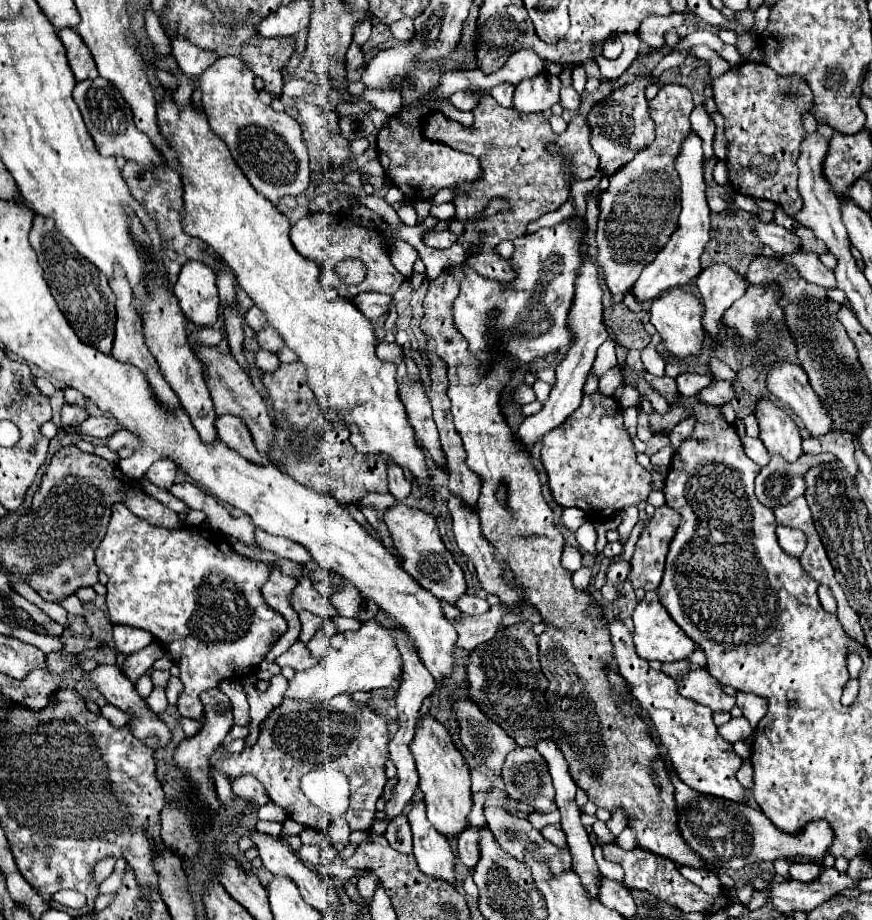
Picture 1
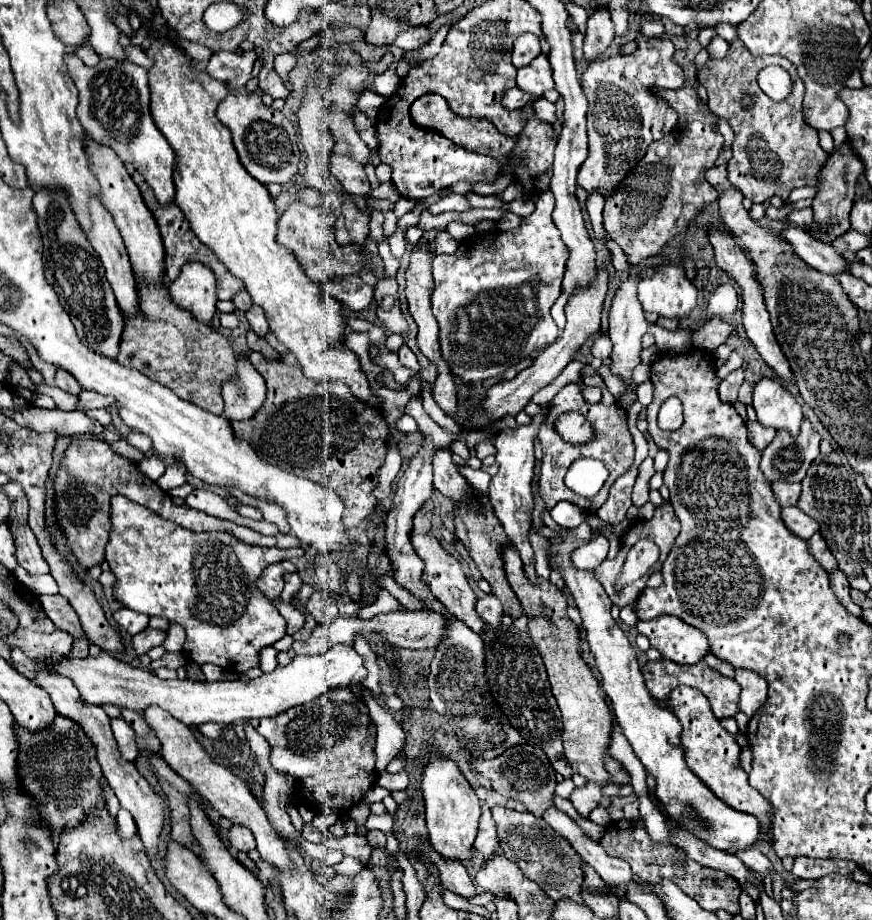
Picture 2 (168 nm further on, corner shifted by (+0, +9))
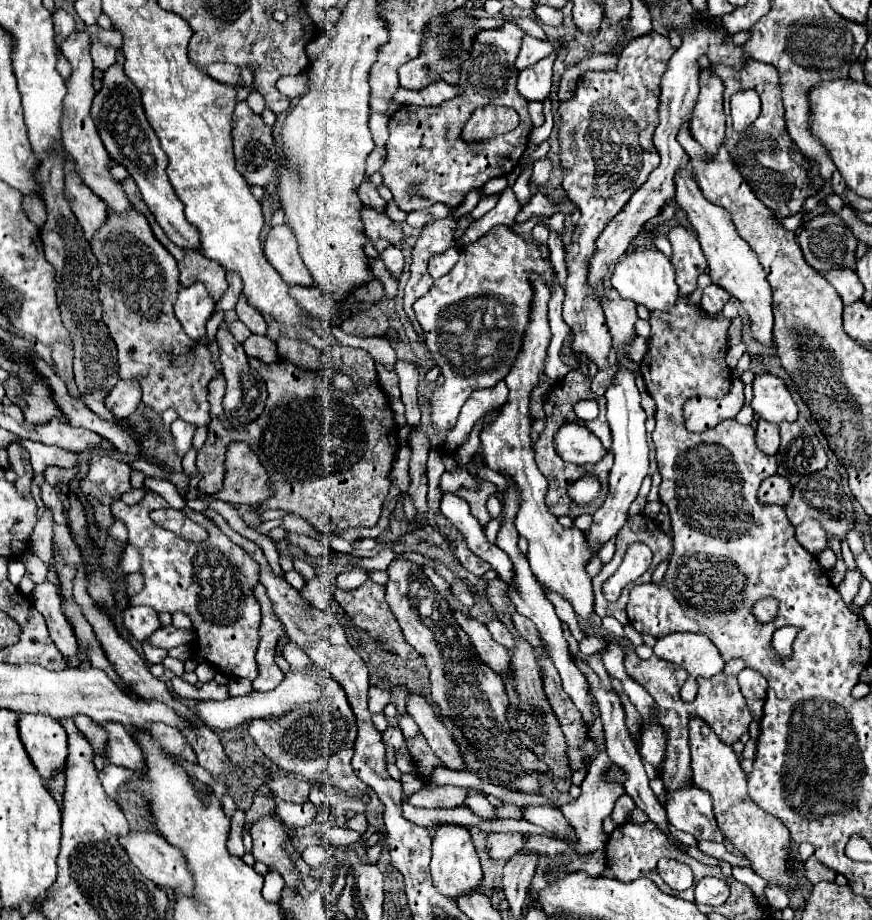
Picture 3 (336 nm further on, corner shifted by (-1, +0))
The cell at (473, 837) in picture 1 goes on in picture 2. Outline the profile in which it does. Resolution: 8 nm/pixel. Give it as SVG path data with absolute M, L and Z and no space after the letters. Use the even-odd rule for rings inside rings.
M481 807L479 833L477 833L477 839L473 843L473 849L483 853L489 859L491 855L495 855L497 847L499 847L499 839L495 835L495 825L493 825L493 819L491 819L491 809L489 807Z

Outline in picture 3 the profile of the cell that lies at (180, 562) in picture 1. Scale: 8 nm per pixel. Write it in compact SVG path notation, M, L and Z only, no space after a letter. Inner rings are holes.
M146 492L134 506L126 506L122 500L112 504L112 514L128 526L128 544L138 546L142 552L146 586L140 594L130 598L130 604L150 606L156 612L174 614L180 610L188 614L200 636L196 650L206 656L206 662L228 678L254 680L258 676L254 656L260 642L260 604L252 594L252 588L258 582L256 562L240 546L232 544L228 536L212 524L212 520L188 506L182 508L182 512L208 530L208 538L204 542L186 542L174 532L160 528L149 516L152 510L160 508L169 508L169 505L156 492Z

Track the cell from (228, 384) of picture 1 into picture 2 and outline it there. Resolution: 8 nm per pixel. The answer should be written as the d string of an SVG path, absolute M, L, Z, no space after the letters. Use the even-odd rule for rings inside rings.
M139 291L139 319L127 319L119 361L135 367L157 383L169 387L177 397L199 405L215 415L223 413L221 386L237 373L235 351L221 333L211 325L199 323L189 311L179 309L163 291Z

